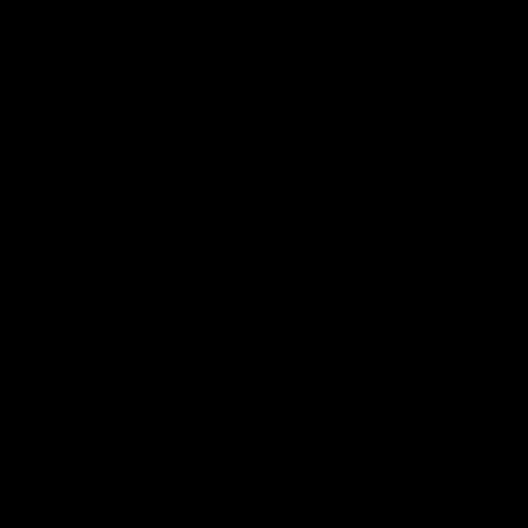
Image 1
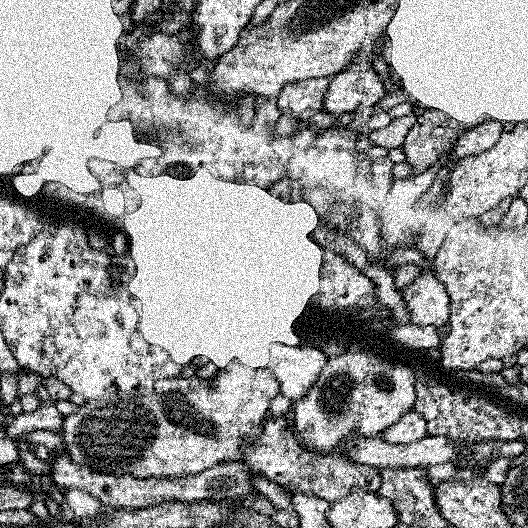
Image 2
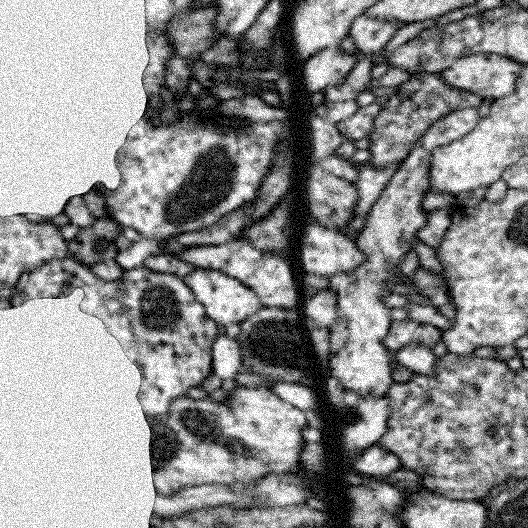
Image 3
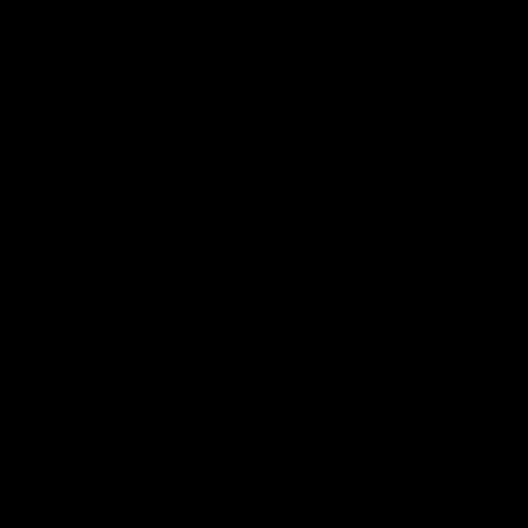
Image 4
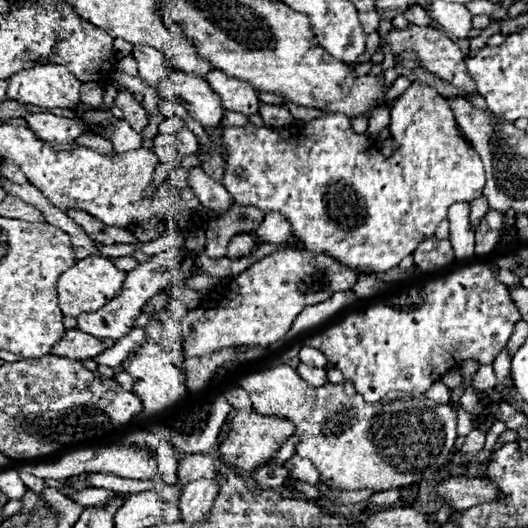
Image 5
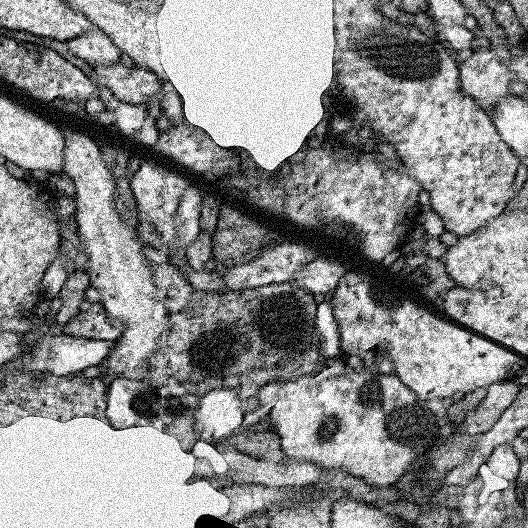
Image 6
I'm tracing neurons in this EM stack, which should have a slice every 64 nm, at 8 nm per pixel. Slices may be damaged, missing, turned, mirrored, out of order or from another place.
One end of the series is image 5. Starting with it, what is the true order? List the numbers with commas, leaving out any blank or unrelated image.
5, 2, 3, 6

